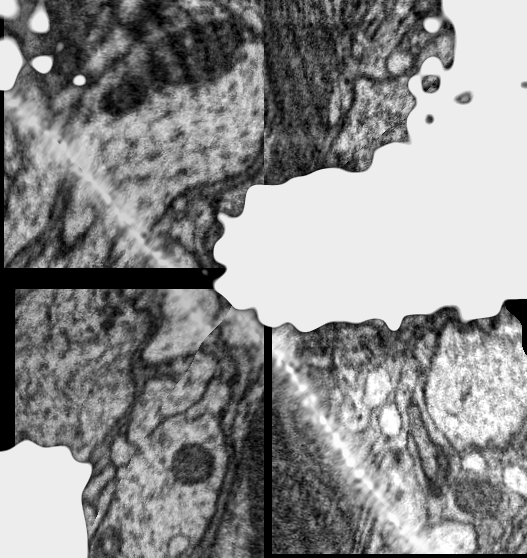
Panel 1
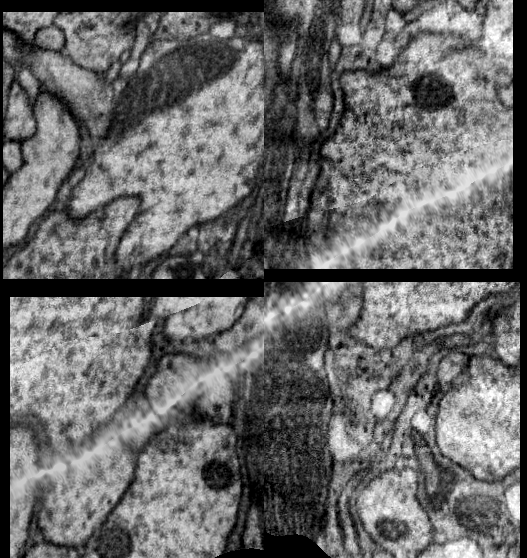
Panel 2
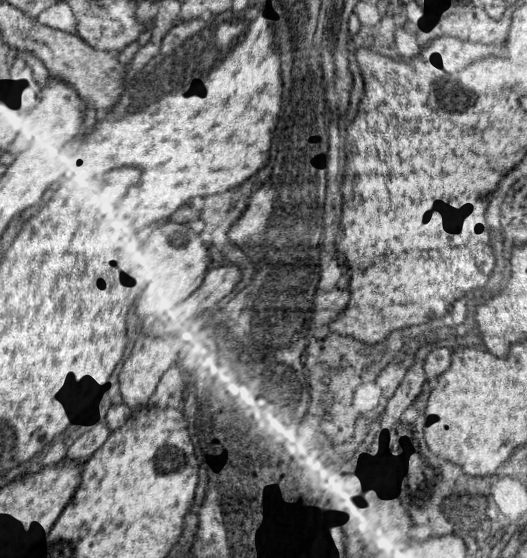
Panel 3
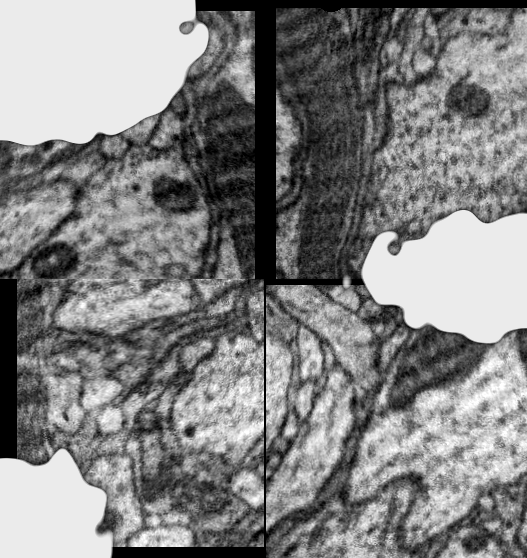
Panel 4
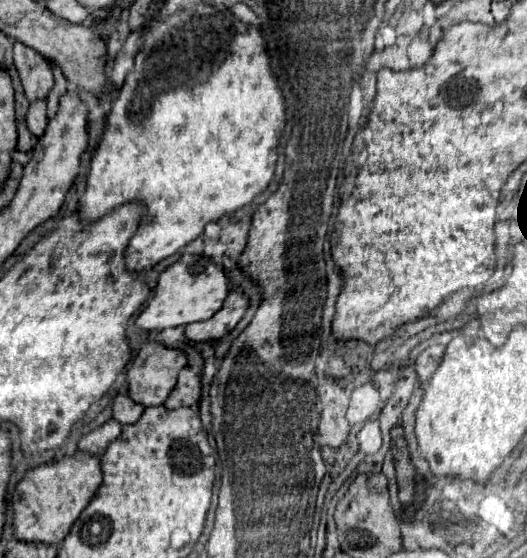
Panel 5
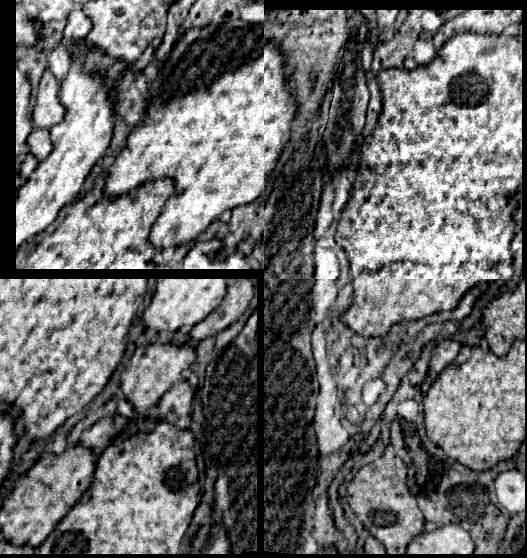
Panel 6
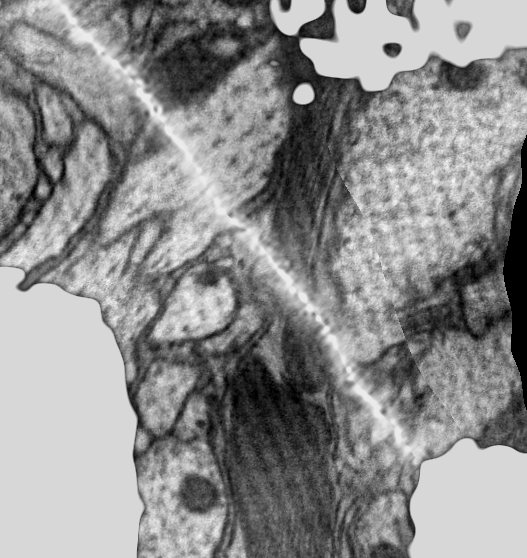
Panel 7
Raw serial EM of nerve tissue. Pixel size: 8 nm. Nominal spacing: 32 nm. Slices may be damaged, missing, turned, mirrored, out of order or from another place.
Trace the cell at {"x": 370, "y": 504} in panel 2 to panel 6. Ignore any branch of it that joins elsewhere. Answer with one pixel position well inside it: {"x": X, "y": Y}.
{"x": 378, "y": 496}

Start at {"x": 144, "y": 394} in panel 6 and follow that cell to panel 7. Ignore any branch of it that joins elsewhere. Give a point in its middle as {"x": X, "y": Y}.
{"x": 159, "y": 401}

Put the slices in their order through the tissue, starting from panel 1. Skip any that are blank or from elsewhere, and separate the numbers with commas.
1, 5, 4, 7, 3, 2, 6

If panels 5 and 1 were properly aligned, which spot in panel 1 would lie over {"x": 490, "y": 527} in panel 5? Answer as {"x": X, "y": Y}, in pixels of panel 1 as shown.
{"x": 517, "y": 498}

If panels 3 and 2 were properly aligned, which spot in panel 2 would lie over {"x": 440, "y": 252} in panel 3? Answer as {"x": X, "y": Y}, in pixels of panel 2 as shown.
{"x": 458, "y": 239}

